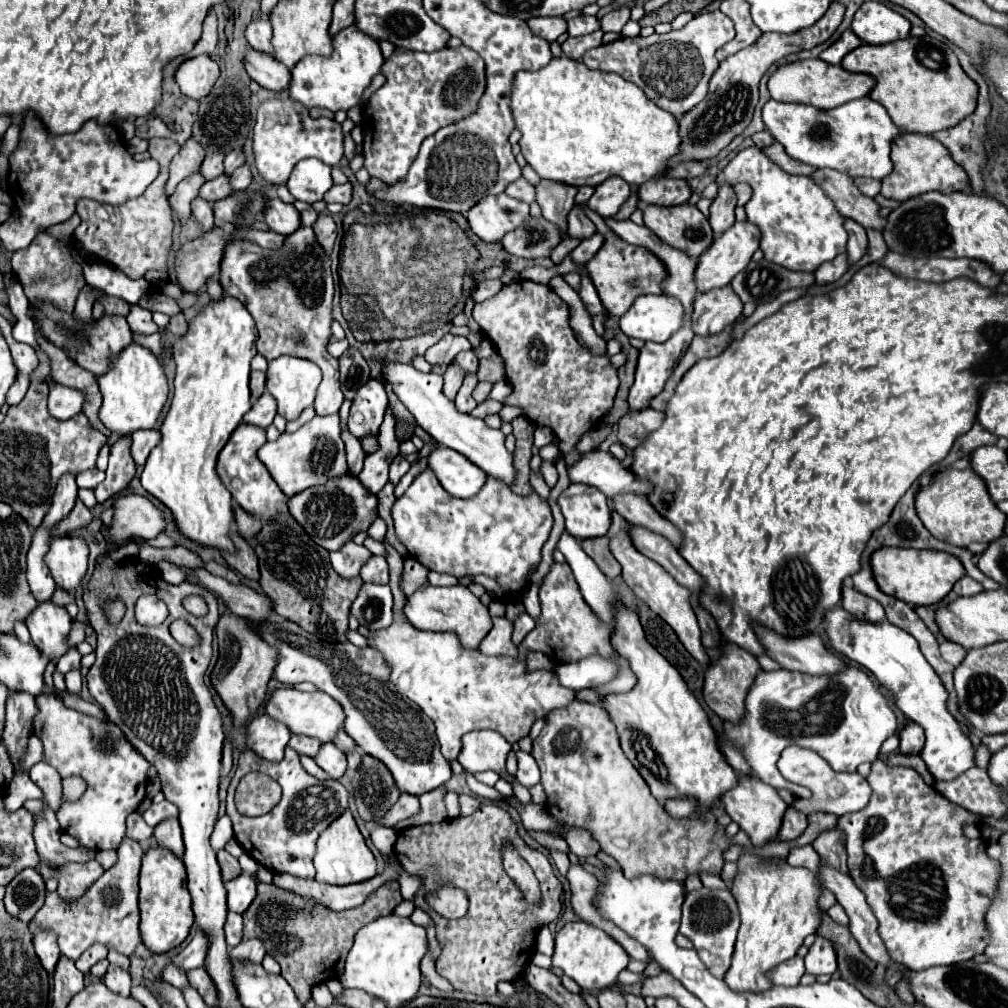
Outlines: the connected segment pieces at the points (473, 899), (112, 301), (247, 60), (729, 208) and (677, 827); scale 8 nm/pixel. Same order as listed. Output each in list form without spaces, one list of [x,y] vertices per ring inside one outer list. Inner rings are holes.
[[[482,804],[468,818],[458,816],[454,820],[442,820],[436,824],[400,830],[398,840],[394,844],[394,852],[398,862],[410,874],[424,878],[426,882],[432,882],[430,866],[438,864],[442,882],[464,890],[468,896],[468,914],[458,920],[448,920],[436,910],[432,910],[424,900],[424,890],[418,892],[414,898],[414,904],[426,910],[436,924],[436,938],[442,950],[436,960],[436,972],[442,978],[446,978],[456,990],[494,996],[498,982],[512,982],[524,974],[534,954],[538,932],[550,922],[554,922],[560,914],[562,882],[554,874],[554,868],[548,858],[542,852],[528,848],[528,844],[518,836],[518,826],[506,810],[498,808],[496,804]],[[506,844],[514,846],[514,850],[530,864],[530,868],[538,876],[538,904],[530,904],[524,898],[522,890],[514,884],[514,880],[506,876],[502,864],[502,848]]]
[[[104,296],[102,300],[98,300],[94,304],[94,318],[100,320],[104,316],[128,316],[130,312],[130,304],[126,304],[120,298],[112,298],[112,296]]]
[[[248,48],[244,54],[244,68],[248,76],[258,82],[262,88],[268,90],[286,90],[290,84],[290,72],[284,70],[284,66],[274,60],[270,54],[256,52],[254,48]]]
[[[720,186],[720,192],[714,198],[708,216],[708,222],[716,236],[720,236],[734,224],[734,208],[736,208],[736,194],[732,186]]]
[[[572,700],[566,708],[548,712],[546,724],[534,742],[532,756],[540,766],[540,782],[548,796],[548,814],[562,824],[588,828],[600,848],[624,868],[624,876],[628,878],[636,878],[640,872],[670,880],[686,880],[686,876],[702,870],[720,874],[726,846],[753,846],[743,830],[734,840],[726,838],[714,816],[708,824],[692,818],[670,818],[626,758],[620,748],[616,724],[600,704]]]

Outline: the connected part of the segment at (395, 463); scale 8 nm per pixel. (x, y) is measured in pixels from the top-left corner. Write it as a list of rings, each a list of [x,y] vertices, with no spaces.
[[[398,455],[390,464],[389,481],[396,486],[410,467],[411,464],[404,457]]]

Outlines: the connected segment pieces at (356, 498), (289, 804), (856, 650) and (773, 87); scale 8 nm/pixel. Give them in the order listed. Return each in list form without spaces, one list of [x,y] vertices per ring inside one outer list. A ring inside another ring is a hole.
[[[350,474],[328,480],[326,484],[312,486],[288,500],[290,514],[294,520],[326,550],[336,550],[352,540],[354,534],[364,532],[378,516],[378,498],[366,490],[366,486]]]
[[[286,748],[286,754],[280,762],[268,762],[260,756],[256,756],[252,750],[246,750],[240,754],[238,768],[234,772],[234,778],[228,788],[226,798],[226,814],[230,816],[234,824],[234,836],[238,844],[264,868],[278,872],[278,874],[292,874],[300,878],[316,878],[316,868],[312,864],[314,848],[318,836],[328,828],[342,812],[348,810],[350,794],[338,780],[326,780],[320,782],[314,776],[310,776],[300,760],[298,754],[292,748]],[[248,772],[262,772],[272,776],[282,786],[282,800],[278,806],[274,806],[268,814],[258,818],[246,818],[242,816],[234,806],[234,790],[240,782],[240,778]]]
[[[836,606],[832,608],[832,612],[828,612],[826,624],[826,632],[830,636],[830,644],[834,646],[834,650],[868,668],[882,686],[892,690],[896,706],[910,720],[924,728],[926,744],[920,756],[936,780],[956,780],[960,774],[974,766],[972,742],[962,734],[958,722],[946,710],[948,692],[944,690],[942,680],[936,676],[934,668],[924,660],[916,638],[912,638],[902,628],[896,628],[888,620],[880,624],[856,620],[842,606]]]
[[[814,58],[814,60],[798,60],[792,64],[780,66],[770,76],[768,90],[770,90],[770,96],[780,102],[802,102],[802,104],[812,104],[820,110],[830,110],[850,100],[868,96],[874,84],[876,84],[876,78],[870,74],[852,74],[852,72],[846,72],[842,66],[832,66],[820,58]]]

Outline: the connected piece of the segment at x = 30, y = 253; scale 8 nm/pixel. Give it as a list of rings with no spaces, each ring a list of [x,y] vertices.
[[[44,232],[40,236],[36,236],[36,240],[32,240],[32,244],[28,248],[18,250],[12,256],[12,270],[20,278],[20,282],[24,286],[24,294],[30,300],[30,304],[46,302],[66,314],[74,312],[76,298],[78,298],[80,290],[86,286],[82,266],[72,258],[70,252],[66,252],[66,244]]]

